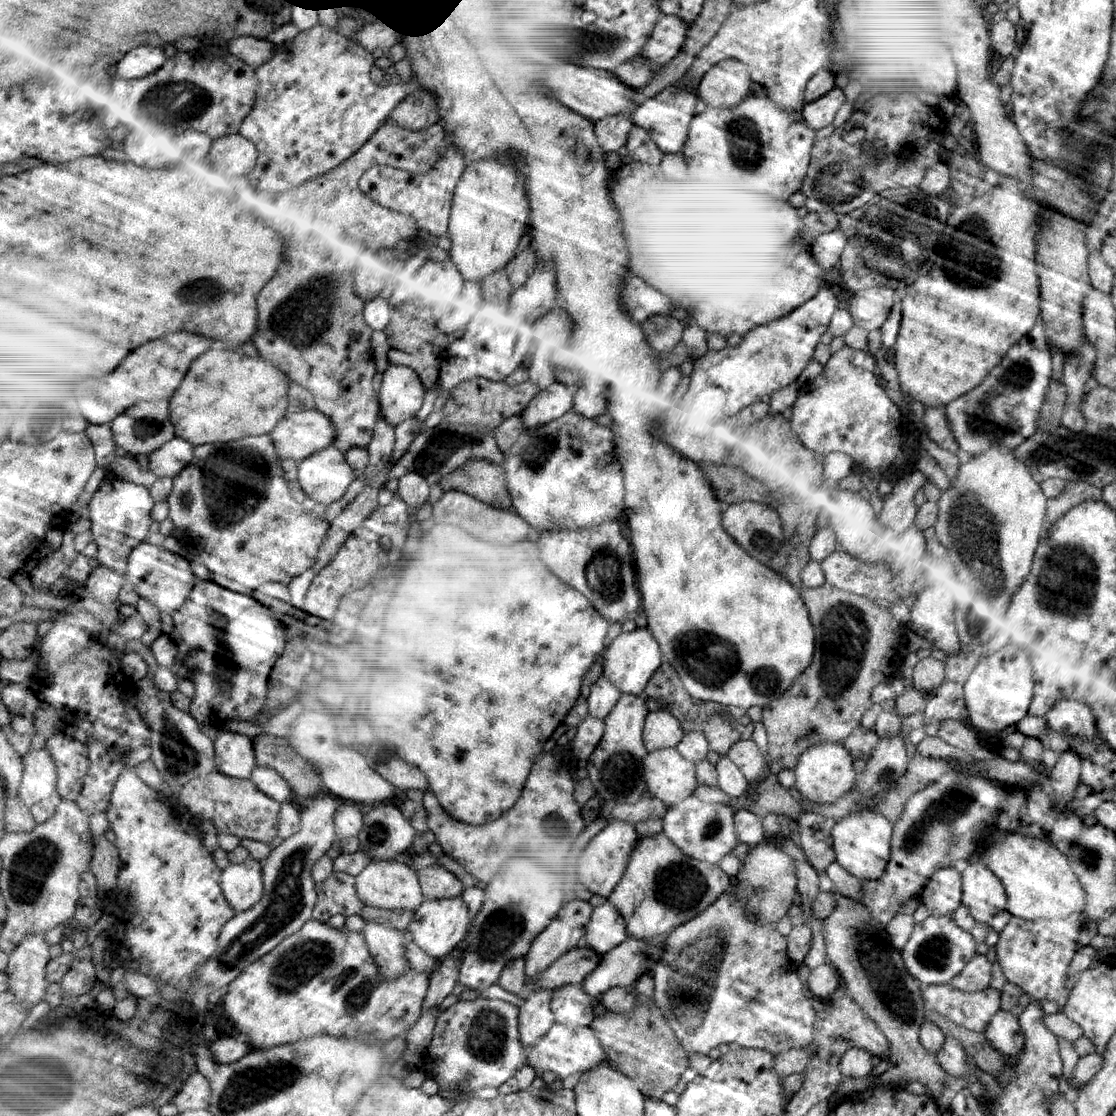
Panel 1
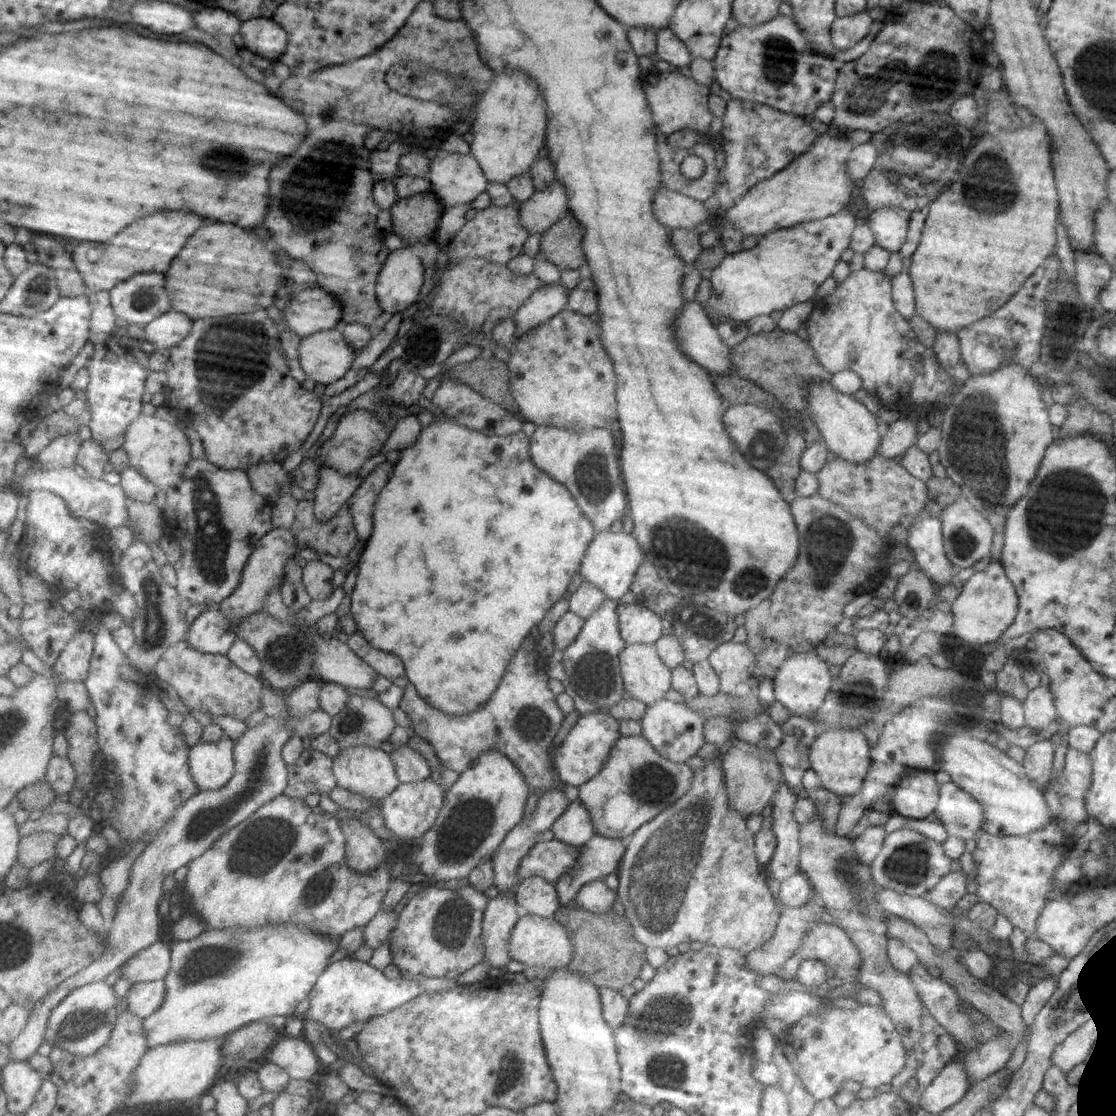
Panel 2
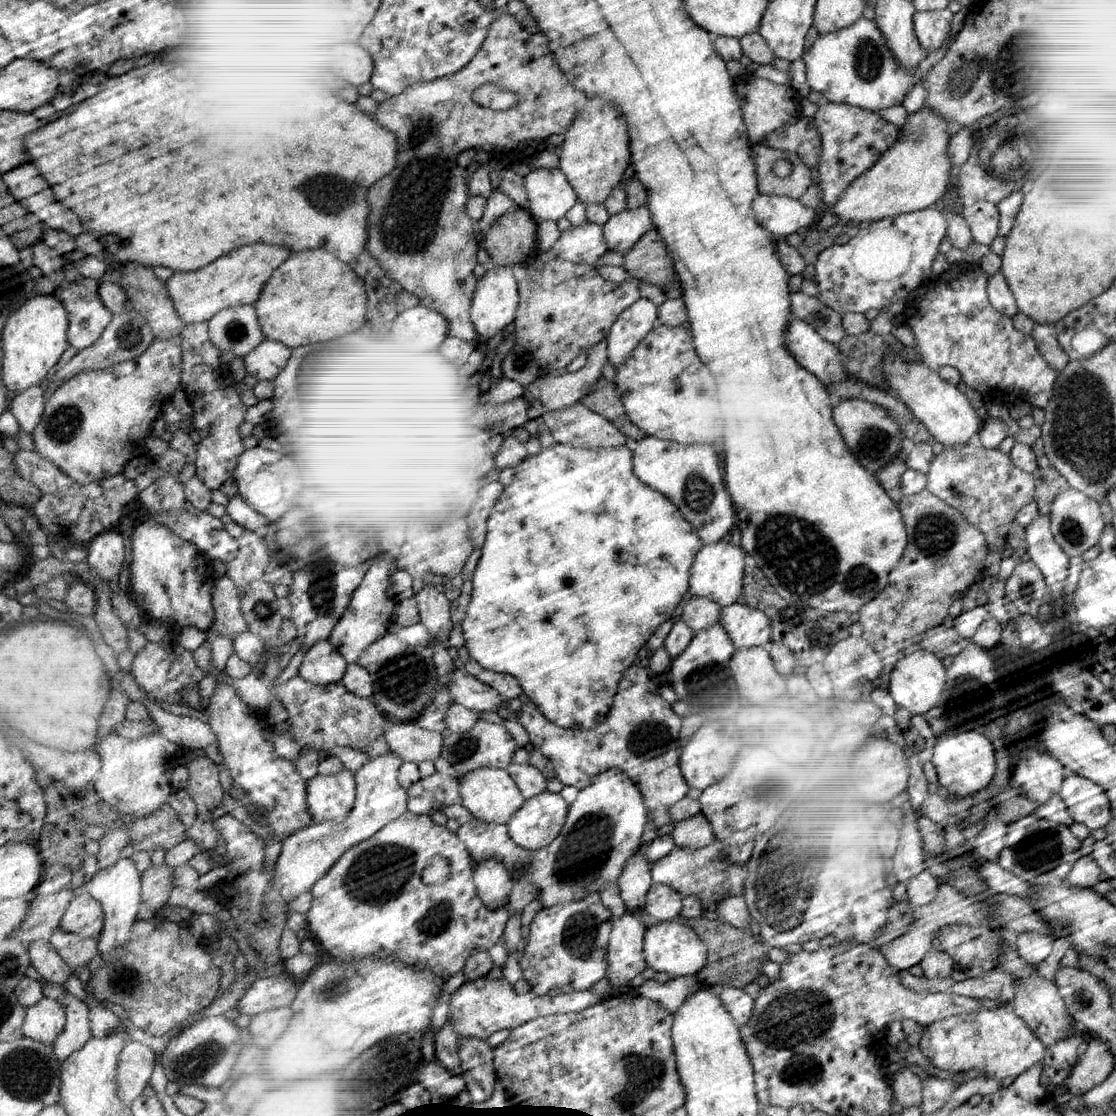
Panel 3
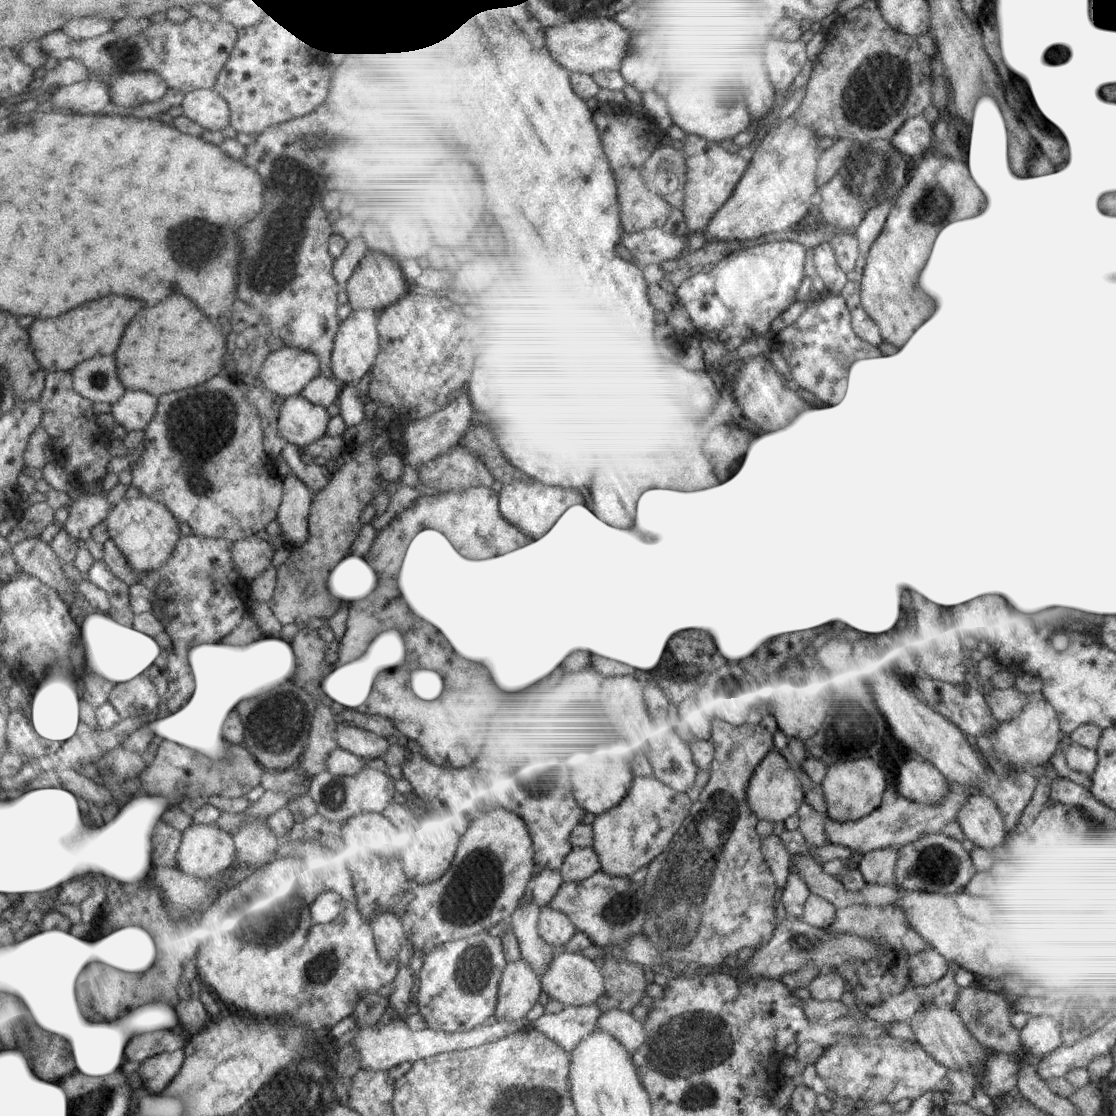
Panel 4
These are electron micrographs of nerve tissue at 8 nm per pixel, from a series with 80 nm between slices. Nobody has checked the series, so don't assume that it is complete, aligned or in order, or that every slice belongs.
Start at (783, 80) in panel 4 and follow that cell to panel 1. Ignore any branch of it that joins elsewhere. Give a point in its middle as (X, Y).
(819, 113)

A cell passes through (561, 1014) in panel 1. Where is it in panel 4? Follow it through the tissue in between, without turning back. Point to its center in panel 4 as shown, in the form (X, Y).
(555, 926)

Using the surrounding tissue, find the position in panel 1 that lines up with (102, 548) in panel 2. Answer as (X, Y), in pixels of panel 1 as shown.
(116, 681)

